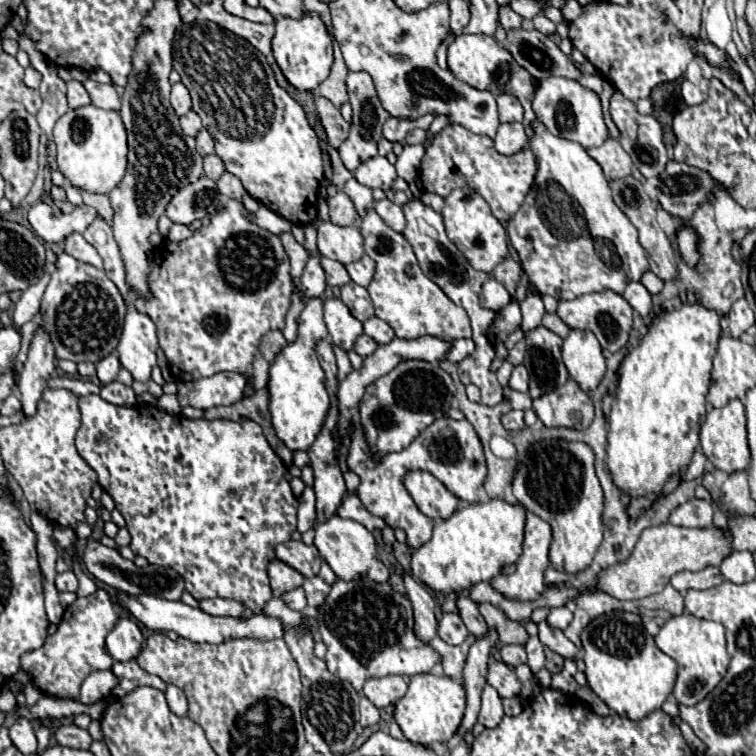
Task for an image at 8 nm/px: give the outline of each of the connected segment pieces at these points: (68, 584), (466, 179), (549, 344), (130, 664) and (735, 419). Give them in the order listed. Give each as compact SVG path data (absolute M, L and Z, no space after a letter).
M64 571L56 575L56 591L64 593L64 591L78 591L78 579L74 575L74 571Z
M456 123L444 127L440 133L434 135L434 141L426 149L420 167L422 189L432 191L440 197L448 197L448 193L452 193L452 189L456 187L474 189L488 201L494 217L502 225L506 225L510 217L516 213L516 209L522 205L526 193L532 187L534 177L536 177L536 155L532 153L532 149L524 147L520 149L520 153L504 157L494 149L490 137L474 135Z
M536 327L526 333L528 345L528 367L530 367L530 397L542 397L548 389L564 385L568 381L568 371L564 367L560 347L562 339L548 331L546 327Z
M118 661L118 663L114 663L112 673L120 679L118 687L112 691L114 697L124 697L142 685L166 691L166 683L158 675L150 675L148 671L144 671L136 661L124 661L124 663Z
M732 399L728 401L726 407L712 409L706 415L706 423L700 429L700 447L716 469L724 473L748 471L750 449L748 449L748 439L746 439L746 415L744 415L744 405L738 399Z

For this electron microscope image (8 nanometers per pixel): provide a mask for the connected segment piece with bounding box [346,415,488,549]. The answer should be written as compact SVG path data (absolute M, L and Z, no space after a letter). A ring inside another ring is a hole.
M450 417L436 419L430 427L426 427L406 449L398 453L386 453L378 459L374 459L364 431L360 425L354 427L352 443L348 449L348 469L354 471L360 477L358 497L364 503L364 507L372 513L382 517L392 529L402 529L406 533L406 545L410 549L418 549L424 545L432 535L432 521L416 507L412 497L408 497L408 491L404 487L404 475L408 471L430 471L436 479L440 479L448 491L452 491L458 499L476 503L476 489L486 479L486 459L482 451L482 443L472 427L470 421L460 419L454 421ZM468 453L468 461L466 461Z

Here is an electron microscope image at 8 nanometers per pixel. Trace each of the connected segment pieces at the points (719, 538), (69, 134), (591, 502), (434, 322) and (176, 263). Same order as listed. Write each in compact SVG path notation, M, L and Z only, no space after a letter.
M670 523L658 525L658 527L648 527L642 535L640 541L636 543L632 555L624 561L618 563L610 569L604 569L598 575L598 589L610 593L616 599L642 599L654 593L660 593L672 575L680 571L700 571L706 569L708 565L720 565L724 557L732 553L732 537L724 533L720 527L676 527Z
M94 105L68 109L54 127L58 171L80 191L110 193L126 173L126 129L116 111L104 111Z
M558 439L530 445L512 481L512 491L526 511L536 513L552 527L550 565L568 575L584 571L602 541L604 493L594 473L592 449L586 443Z
M368 211L362 219L362 237L366 255L376 261L376 275L368 285L376 315L384 319L400 339L416 339L422 335L434 335L444 341L472 337L470 319L462 307L452 303L444 291L430 281L418 267L416 255L406 237L390 229L374 211Z
M236 199L226 203L226 211L216 213L208 225L198 227L188 239L172 243L164 239L152 249L148 293L150 299L138 297L134 307L148 315L158 327L158 341L168 357L174 379L202 379L220 371L238 371L252 377L252 359L258 351L260 337L268 329L284 329L284 319L290 309L292 277L290 261L280 239L250 223L244 217L244 205Z

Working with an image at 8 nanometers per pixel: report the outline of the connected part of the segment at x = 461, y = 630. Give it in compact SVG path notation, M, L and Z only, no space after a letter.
M444 613L438 623L438 635L450 645L460 645L468 637L468 629L458 613Z

